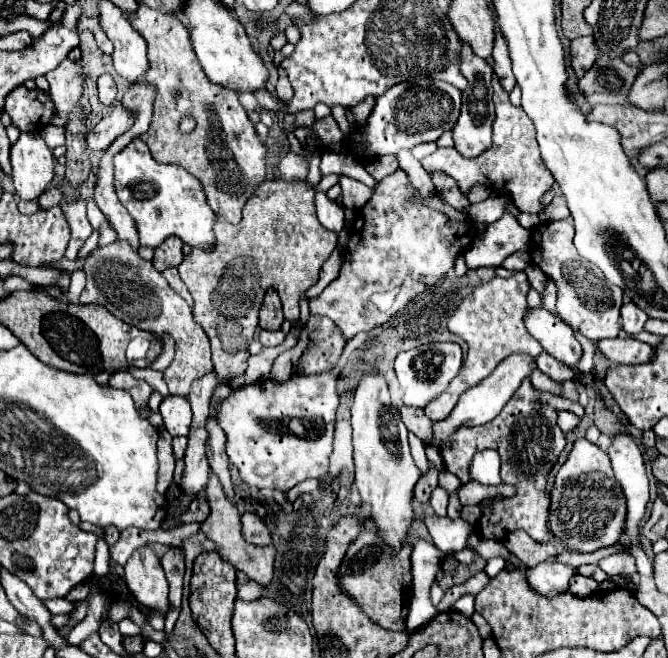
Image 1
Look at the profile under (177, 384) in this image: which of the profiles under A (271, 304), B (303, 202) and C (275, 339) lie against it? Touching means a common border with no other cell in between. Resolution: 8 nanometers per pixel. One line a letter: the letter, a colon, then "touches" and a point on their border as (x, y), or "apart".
A: apart
B: touches (206, 336)
C: apart

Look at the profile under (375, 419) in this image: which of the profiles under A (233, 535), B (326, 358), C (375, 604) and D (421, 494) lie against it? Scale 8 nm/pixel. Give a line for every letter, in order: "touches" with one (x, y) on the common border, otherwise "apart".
A: apart
B: apart
C: touches (387, 543)
D: touches (414, 487)

